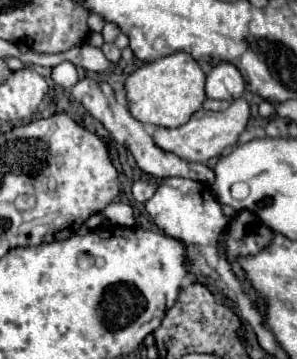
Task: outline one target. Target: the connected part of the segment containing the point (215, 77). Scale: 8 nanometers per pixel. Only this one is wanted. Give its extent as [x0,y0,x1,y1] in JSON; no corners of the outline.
[206,63,244,101]

